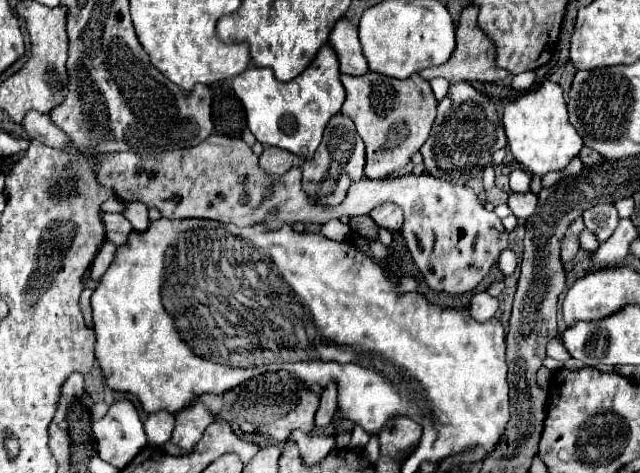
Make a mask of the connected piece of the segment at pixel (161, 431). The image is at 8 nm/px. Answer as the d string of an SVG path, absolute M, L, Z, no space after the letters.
M160 410L148 416L144 422L144 430L148 436L148 442L154 446L162 446L164 442L170 440L172 430L174 430L174 414L168 410Z

